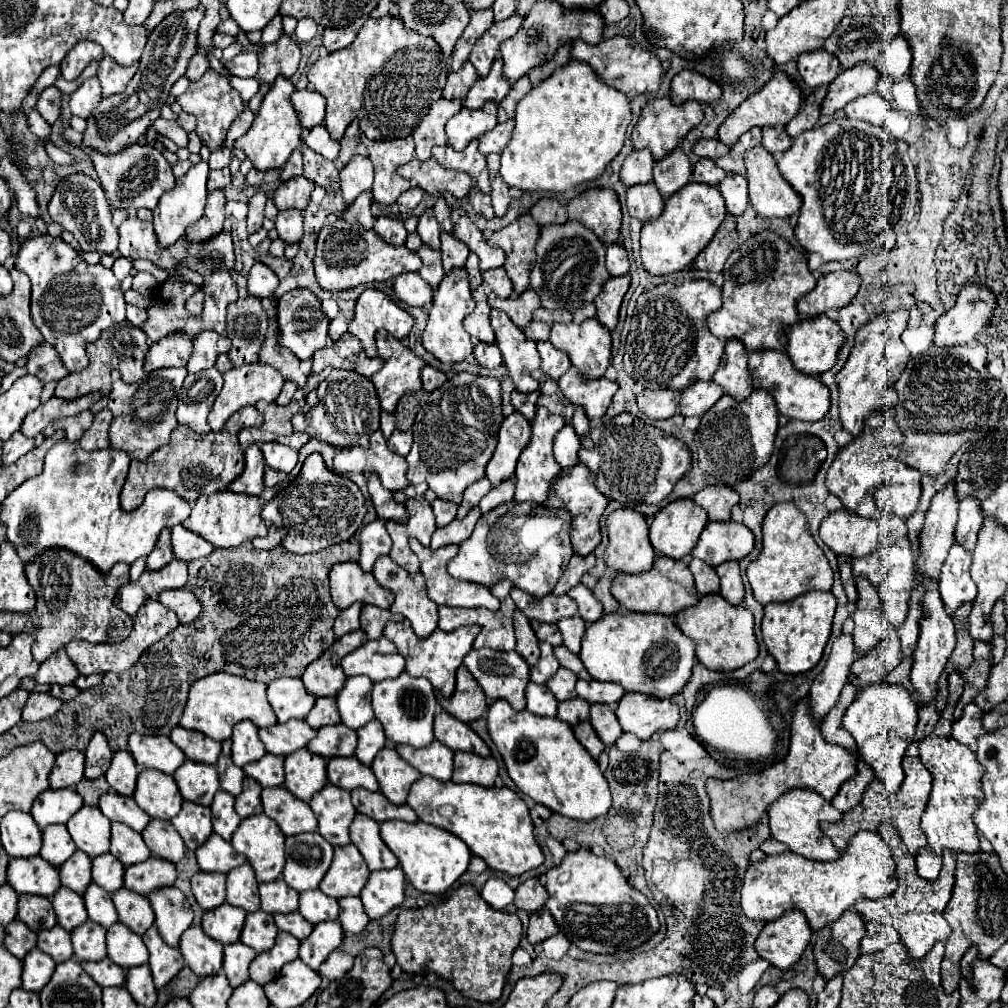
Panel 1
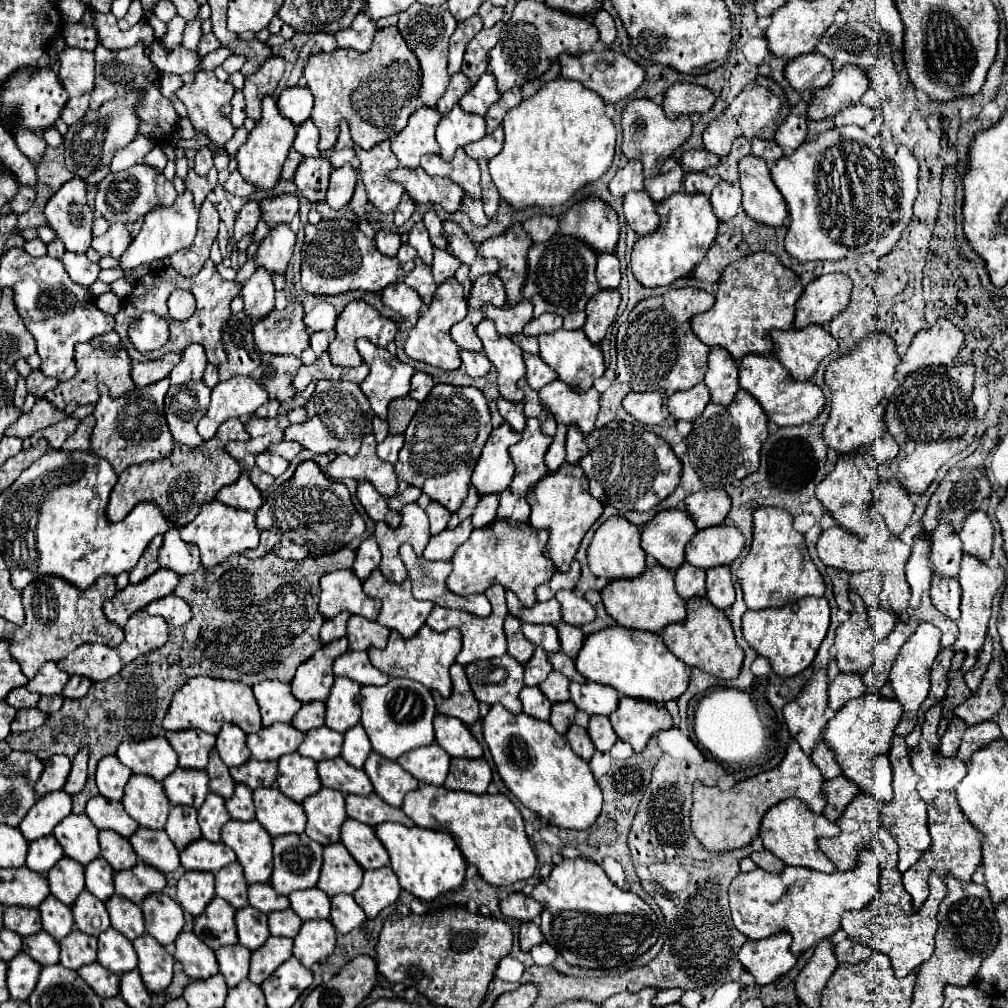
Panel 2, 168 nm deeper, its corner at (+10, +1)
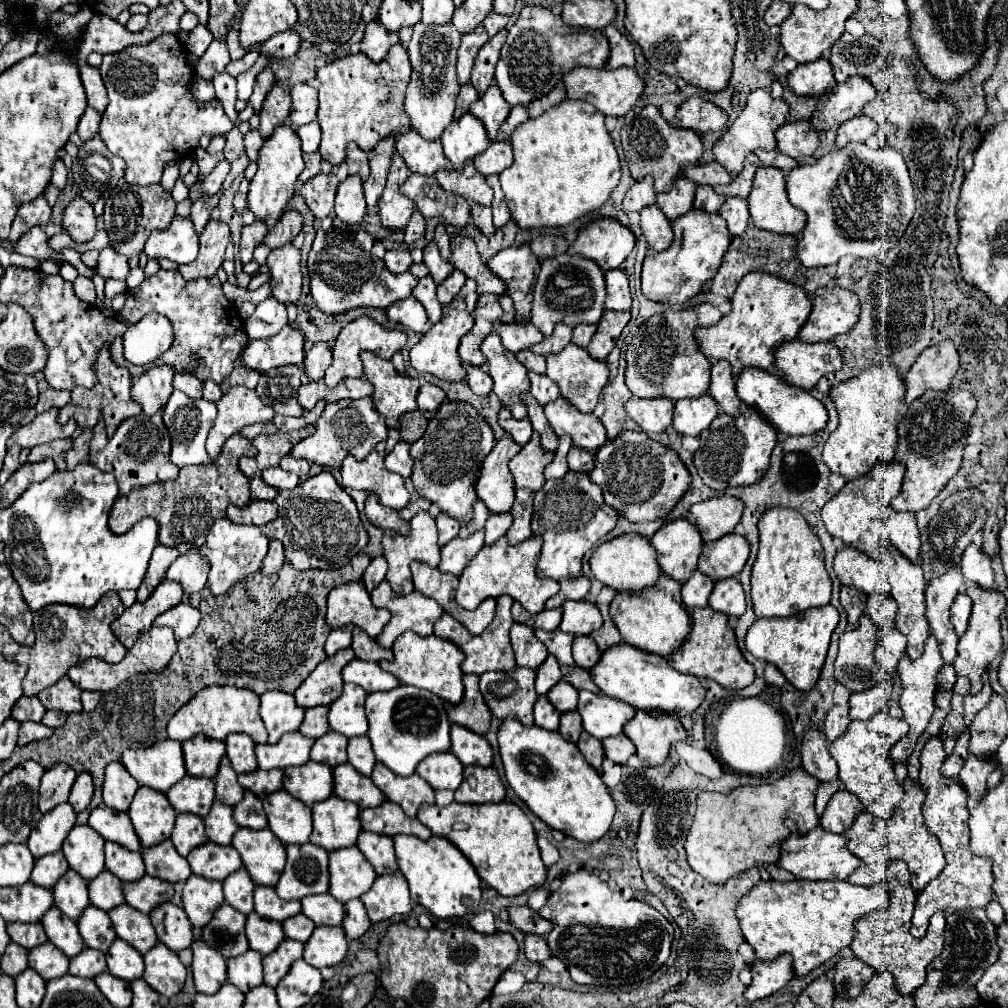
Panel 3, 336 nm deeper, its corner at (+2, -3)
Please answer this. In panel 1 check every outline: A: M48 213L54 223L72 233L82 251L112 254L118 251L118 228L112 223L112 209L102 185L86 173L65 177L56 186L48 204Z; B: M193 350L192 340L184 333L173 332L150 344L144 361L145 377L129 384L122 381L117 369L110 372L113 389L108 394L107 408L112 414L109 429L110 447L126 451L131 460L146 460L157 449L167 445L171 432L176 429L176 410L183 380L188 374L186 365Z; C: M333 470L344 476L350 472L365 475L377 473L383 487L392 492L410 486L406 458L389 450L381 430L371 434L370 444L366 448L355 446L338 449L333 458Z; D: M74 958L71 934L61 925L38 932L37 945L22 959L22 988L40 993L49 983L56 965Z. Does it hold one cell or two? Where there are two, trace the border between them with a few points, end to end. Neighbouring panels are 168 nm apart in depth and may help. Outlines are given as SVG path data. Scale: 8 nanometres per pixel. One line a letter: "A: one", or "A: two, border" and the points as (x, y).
A: one
B: two, border (185, 366), (161, 367), (146, 373)
C: one
D: two, border (36, 947), (46, 952), (57, 963)

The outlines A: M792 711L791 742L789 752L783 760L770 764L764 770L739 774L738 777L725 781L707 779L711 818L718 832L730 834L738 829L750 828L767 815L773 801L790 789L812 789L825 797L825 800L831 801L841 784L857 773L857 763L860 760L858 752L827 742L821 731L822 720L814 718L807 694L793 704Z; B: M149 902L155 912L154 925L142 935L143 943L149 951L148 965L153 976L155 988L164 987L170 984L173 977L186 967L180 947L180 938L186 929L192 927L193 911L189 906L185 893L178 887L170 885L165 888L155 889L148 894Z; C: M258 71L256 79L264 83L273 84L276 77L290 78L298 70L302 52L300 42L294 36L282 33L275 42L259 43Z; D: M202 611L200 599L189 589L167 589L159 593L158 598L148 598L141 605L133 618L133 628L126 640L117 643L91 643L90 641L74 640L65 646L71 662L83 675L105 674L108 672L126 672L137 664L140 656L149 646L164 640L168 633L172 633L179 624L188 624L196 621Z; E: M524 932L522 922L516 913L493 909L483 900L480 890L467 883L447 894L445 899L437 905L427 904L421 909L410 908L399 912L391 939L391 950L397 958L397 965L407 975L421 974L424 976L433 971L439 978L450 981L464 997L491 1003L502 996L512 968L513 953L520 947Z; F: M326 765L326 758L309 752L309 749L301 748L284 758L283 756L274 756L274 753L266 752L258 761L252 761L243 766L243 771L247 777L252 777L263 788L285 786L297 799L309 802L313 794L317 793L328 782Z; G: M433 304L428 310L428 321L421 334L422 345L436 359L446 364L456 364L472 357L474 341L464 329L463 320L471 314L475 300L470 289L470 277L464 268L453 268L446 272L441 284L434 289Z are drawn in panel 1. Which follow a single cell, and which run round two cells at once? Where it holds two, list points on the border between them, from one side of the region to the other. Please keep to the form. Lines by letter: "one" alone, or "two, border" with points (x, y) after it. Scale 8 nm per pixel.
A: one
B: two, border (154, 923), (160, 936), (168, 944), (177, 948)
C: one
D: two, border (158, 598), (161, 603), (176, 614), (180, 623)
E: one
F: two, border (284, 757), (283, 771), (284, 785)
G: one

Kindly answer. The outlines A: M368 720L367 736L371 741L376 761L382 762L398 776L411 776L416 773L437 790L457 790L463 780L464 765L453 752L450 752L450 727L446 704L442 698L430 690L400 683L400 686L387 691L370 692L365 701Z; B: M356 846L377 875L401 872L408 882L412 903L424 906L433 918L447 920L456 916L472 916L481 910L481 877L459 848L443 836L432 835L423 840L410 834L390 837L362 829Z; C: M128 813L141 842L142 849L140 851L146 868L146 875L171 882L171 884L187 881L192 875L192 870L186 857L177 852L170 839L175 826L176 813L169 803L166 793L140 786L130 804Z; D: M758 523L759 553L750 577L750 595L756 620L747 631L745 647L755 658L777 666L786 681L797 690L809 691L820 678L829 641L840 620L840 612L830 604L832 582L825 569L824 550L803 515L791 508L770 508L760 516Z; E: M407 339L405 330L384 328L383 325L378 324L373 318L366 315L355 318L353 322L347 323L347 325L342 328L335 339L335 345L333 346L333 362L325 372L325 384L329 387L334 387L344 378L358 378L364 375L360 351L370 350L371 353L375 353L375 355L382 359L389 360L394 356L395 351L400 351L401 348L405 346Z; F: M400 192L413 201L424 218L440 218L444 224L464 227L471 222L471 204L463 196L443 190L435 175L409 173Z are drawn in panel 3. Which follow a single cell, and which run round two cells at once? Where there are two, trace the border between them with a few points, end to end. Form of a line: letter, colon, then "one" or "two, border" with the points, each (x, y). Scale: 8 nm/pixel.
A: two, border (449, 751), (430, 753), (416, 766), (415, 772)
B: two, border (392, 837), (395, 854), (398, 870)
C: two, border (169, 839), (163, 839), (159, 843), (142, 848)
D: two, border (829, 603), (813, 606), (789, 616), (759, 617), (756, 619)
E: one
F: one

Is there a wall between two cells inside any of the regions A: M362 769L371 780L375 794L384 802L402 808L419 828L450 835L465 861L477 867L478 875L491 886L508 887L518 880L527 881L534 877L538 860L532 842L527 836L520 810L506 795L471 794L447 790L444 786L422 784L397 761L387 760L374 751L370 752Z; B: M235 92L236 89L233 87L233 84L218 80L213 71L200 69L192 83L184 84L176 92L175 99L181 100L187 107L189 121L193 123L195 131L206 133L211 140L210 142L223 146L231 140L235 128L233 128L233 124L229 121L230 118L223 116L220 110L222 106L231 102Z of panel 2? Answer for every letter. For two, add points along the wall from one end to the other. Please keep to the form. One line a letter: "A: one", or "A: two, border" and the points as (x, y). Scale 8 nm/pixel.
A: two, border (420, 783), (415, 789), (409, 791), (404, 796), (401, 804), (402, 807)
B: one

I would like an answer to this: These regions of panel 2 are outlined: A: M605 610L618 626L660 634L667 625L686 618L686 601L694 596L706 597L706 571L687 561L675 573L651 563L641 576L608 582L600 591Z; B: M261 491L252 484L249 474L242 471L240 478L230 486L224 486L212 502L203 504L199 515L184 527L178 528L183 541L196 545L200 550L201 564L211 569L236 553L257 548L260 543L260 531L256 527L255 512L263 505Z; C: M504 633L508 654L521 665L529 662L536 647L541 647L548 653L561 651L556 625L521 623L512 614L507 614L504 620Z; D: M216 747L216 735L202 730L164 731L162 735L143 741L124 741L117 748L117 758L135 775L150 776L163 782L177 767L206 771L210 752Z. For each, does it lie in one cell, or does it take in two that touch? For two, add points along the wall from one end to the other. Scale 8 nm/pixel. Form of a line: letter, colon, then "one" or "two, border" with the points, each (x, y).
A: two, border (674, 573), (675, 590), (686, 600)
B: two, border (215, 499), (225, 505), (246, 509), (253, 513)
C: two, border (522, 623), (522, 633), (536, 646)
D: two, border (163, 733), (176, 754), (178, 766)

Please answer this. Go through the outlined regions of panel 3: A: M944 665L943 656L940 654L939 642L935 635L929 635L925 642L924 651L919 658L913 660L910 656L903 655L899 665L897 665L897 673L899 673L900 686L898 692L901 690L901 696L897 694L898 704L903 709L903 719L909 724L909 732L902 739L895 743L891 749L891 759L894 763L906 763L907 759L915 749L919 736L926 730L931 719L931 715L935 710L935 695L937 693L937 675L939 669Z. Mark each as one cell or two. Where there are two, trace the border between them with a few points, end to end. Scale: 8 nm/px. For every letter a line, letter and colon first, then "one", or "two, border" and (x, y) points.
A: one

